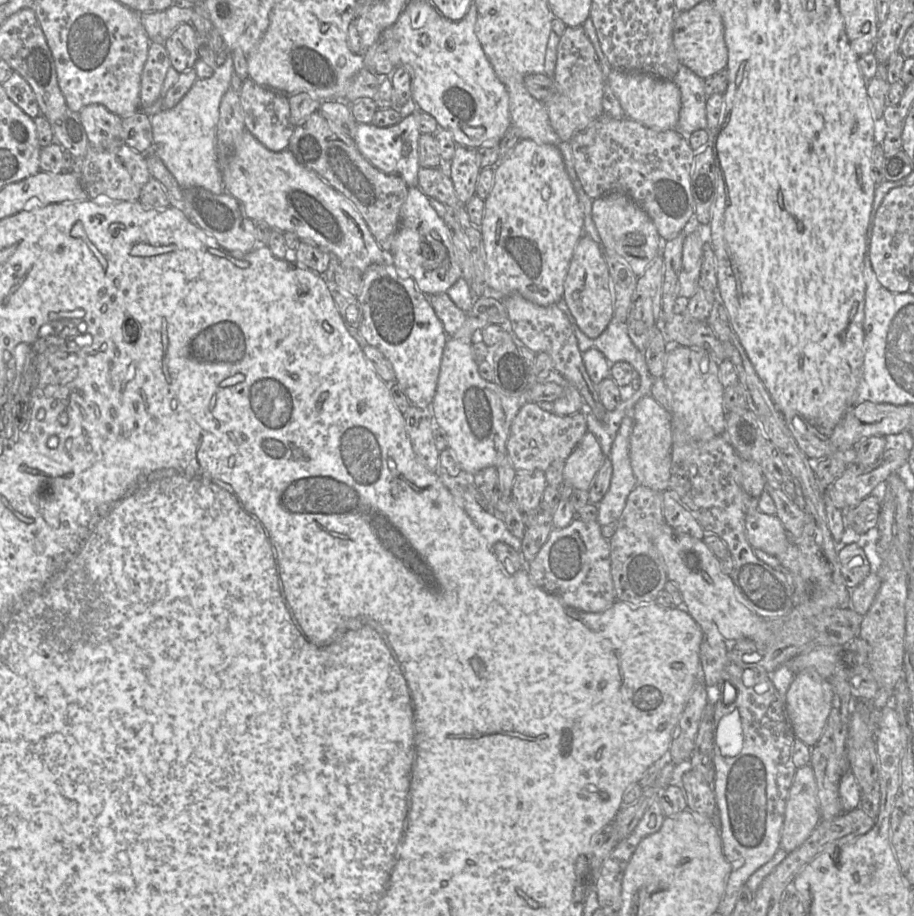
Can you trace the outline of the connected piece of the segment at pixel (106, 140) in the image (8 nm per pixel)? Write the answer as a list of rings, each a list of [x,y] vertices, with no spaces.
[[[101,104],[87,105],[78,113],[91,147],[108,151],[125,144],[120,116]]]

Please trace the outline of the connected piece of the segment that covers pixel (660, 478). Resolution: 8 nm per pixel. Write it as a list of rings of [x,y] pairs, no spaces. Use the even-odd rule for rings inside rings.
[[[651,395],[641,398],[633,410],[633,430],[630,436],[630,462],[638,485],[663,492],[669,488],[671,451],[673,445],[671,413]]]

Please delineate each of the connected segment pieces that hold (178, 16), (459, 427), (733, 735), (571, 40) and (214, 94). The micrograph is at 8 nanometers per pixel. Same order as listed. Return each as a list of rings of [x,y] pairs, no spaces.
[[[174,3],[162,11],[139,13],[141,22],[151,42],[164,44],[172,32],[182,23],[190,23],[193,7],[184,8]]]
[[[498,295],[475,299],[472,308],[466,312],[462,327],[445,344],[438,382],[431,410],[434,422],[446,435],[461,470],[474,475],[486,467],[496,467],[507,456],[506,444],[510,426],[522,406],[530,402],[530,389],[519,395],[506,395],[495,383],[484,380],[478,370],[479,364],[472,355],[474,338],[489,325],[501,325],[512,333],[507,311]]]
[[[739,711],[723,716],[716,728],[715,742],[723,757],[736,756],[743,747],[743,730]]]
[[[582,25],[567,26],[557,47],[553,94],[543,102],[550,124],[561,140],[569,142],[576,133],[604,115],[604,91],[605,79],[600,61],[584,28]]]
[[[232,57],[218,66],[210,78],[197,79],[184,97],[171,109],[150,116],[153,152],[162,160],[182,188],[201,187],[213,194],[225,192],[218,167],[216,130],[222,96],[231,87]]]

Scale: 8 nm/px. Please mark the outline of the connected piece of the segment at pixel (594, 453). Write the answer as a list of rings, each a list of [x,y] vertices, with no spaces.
[[[587,431],[565,460],[564,480],[569,482],[573,488],[588,491],[605,457],[594,434]]]

